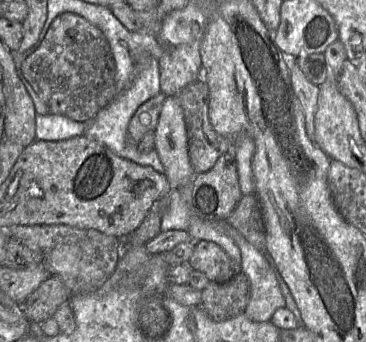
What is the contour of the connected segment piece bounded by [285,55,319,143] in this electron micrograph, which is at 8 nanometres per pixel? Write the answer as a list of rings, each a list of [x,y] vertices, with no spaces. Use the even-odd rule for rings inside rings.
[[[285,55],[290,79],[295,95],[299,99],[304,113],[308,138],[315,142],[315,114],[318,105],[319,86],[310,83],[296,63],[295,56]]]

